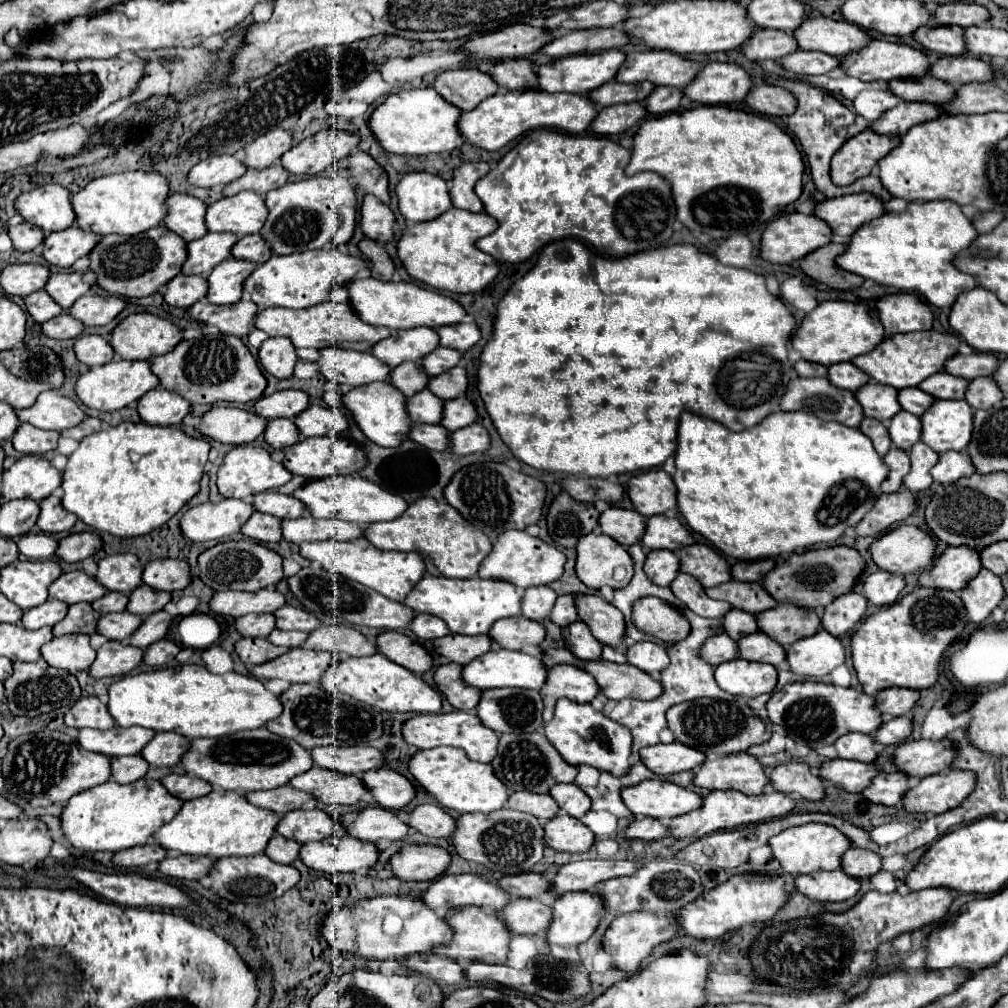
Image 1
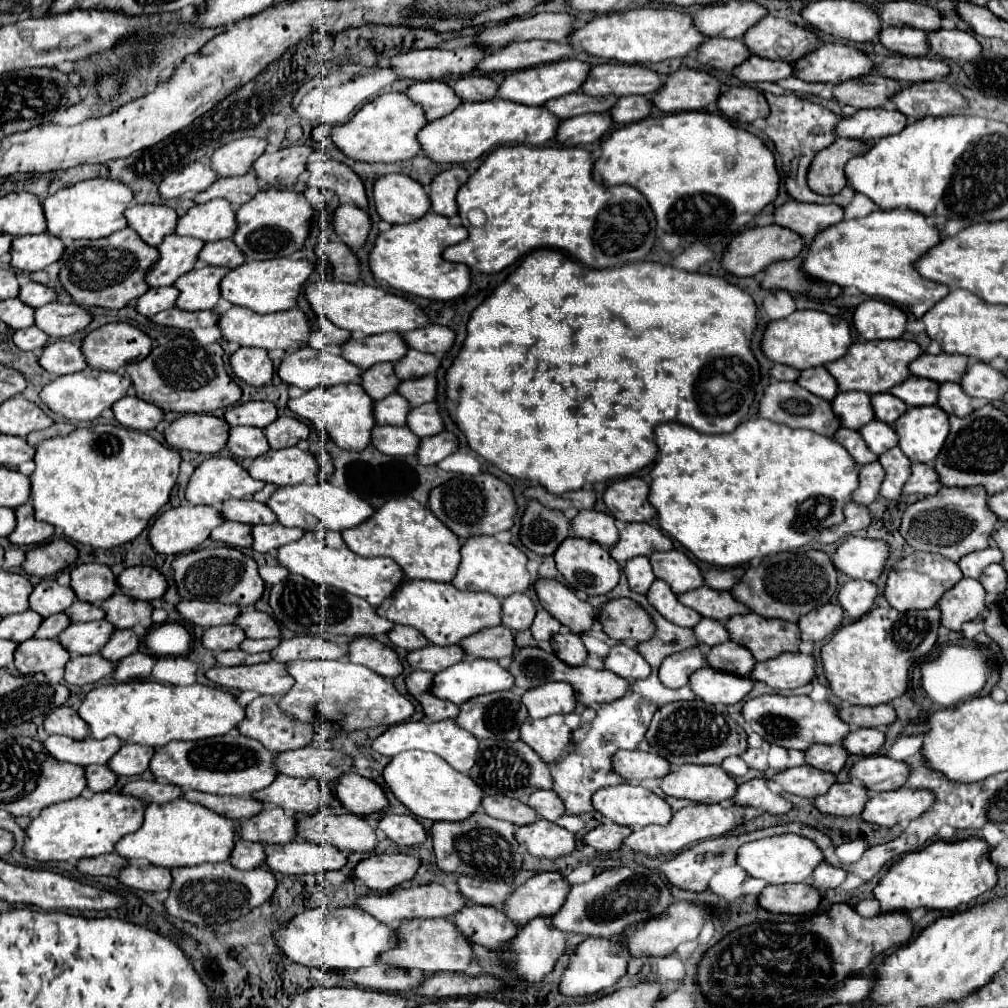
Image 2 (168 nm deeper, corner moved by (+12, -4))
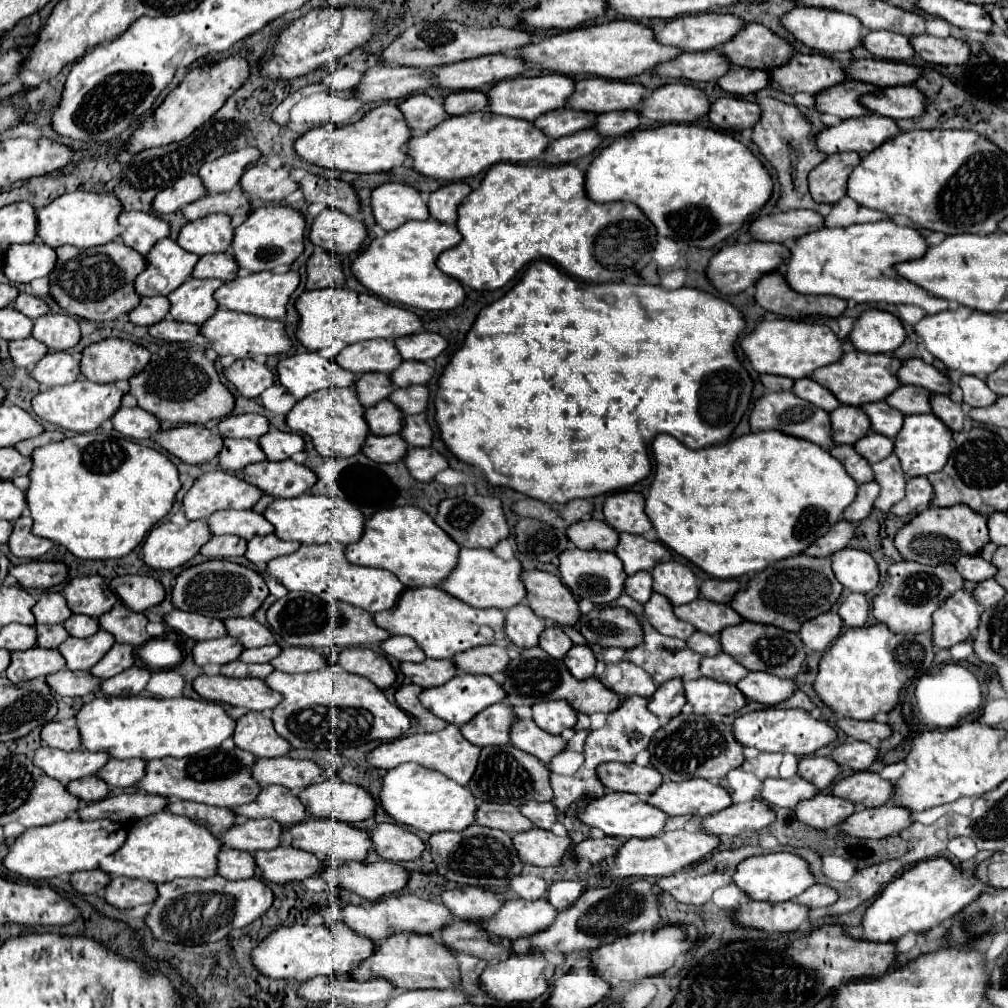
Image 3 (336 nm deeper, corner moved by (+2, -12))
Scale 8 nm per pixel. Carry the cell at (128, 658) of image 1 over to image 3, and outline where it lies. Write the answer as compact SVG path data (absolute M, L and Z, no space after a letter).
M71 669L57 671L47 677L49 687L55 689L61 697L83 697L93 693L97 687L101 687L101 679L87 673L71 673Z

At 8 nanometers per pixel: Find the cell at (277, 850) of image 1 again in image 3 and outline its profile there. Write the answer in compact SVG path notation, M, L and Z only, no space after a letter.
M223 849L219 853L219 875L227 879L249 879L255 875L255 859L247 851Z

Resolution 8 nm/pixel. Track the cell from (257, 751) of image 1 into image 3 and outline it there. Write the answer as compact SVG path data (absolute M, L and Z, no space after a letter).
M223 745L217 749L207 749L203 753L197 753L195 757L183 757L179 761L171 757L163 757L163 761L149 761L147 773L141 779L139 787L143 787L145 793L159 793L163 797L179 797L187 801L199 801L205 805L217 805L217 807L239 807L243 803L255 801L259 795L259 789L263 789L253 777L251 767L255 765L257 757L251 753L235 747L235 745Z

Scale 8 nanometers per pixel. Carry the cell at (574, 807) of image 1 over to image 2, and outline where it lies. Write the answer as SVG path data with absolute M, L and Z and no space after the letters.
M535 791L527 799L527 805L533 807L541 819L547 819L547 821L557 821L557 817L565 813L561 799L553 791Z

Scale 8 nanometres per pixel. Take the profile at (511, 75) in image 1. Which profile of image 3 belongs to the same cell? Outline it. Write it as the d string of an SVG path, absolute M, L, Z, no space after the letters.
M459 91L445 97L445 109L449 115L463 115L473 111L487 111L489 97L483 91Z

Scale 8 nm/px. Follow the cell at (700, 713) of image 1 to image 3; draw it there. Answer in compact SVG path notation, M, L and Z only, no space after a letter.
M679 713L669 719L651 739L651 765L663 775L665 781L683 781L691 777L701 777L719 783L731 769L743 765L743 745L735 741L733 727L725 723L715 723L707 715Z

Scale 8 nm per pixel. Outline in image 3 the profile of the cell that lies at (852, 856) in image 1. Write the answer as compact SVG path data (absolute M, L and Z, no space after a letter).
M815 883L815 885L811 885L805 893L801 893L801 895L797 897L797 901L803 903L803 905L807 905L809 909L813 909L813 907L833 905L833 903L837 901L837 897L839 897L839 893L837 893L833 887Z

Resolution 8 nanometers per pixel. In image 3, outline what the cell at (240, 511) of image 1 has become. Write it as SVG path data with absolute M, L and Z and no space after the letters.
M189 521L183 529L169 523L161 523L157 527L151 529L145 545L143 545L143 561L153 567L153 569L173 569L179 567L187 561L191 561L199 549L207 543L207 539L211 537L211 529L207 529L205 521Z

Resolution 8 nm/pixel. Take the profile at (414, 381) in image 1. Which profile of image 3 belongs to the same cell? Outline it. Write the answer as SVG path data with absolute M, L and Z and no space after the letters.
M365 373L355 381L355 389L363 407L373 407L379 401L385 401L395 387L387 373Z

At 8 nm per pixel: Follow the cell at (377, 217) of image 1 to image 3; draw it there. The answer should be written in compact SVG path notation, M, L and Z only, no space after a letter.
M325 209L321 215L317 215L309 233L309 239L315 245L321 245L323 241L325 247L335 253L359 251L365 237L367 229L363 221L357 221L335 209Z

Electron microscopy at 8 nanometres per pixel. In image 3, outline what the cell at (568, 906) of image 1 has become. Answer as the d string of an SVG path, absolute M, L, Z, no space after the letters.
M531 949L525 955L513 953L505 961L499 961L497 965L487 965L481 975L481 987L489 995L493 995L501 1001L533 1001L547 993L549 979L553 977L553 973L555 973L555 965L549 963L543 953Z

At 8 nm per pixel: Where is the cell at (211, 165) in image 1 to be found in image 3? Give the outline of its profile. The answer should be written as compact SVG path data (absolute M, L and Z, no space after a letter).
M185 175L175 185L157 193L157 197L153 199L153 211L159 215L173 213L183 205L189 205L191 201L197 201L205 195L207 189L203 189L203 181L199 181L199 175Z

